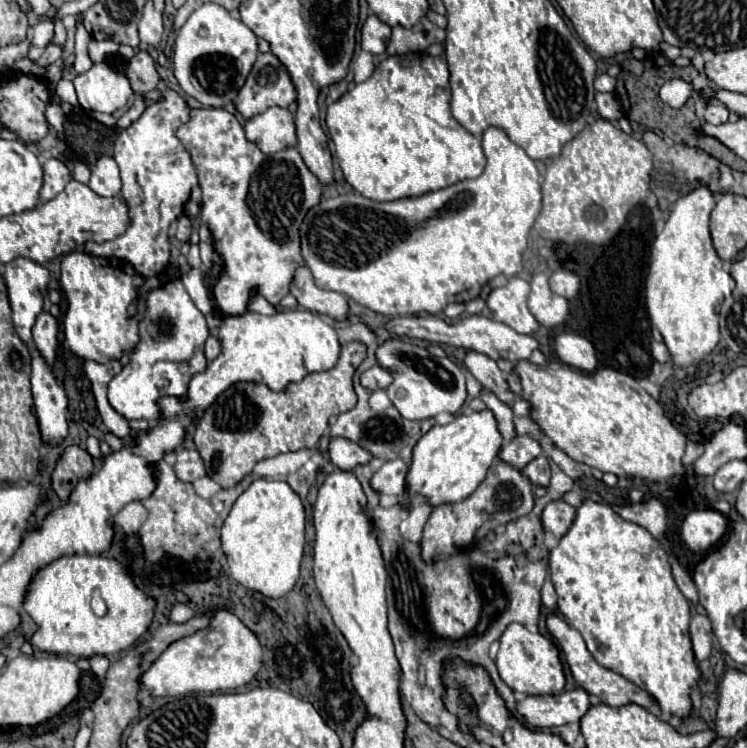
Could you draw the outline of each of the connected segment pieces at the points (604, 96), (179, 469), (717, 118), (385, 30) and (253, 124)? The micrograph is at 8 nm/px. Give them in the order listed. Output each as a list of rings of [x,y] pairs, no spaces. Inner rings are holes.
[[[598,93],[596,105],[598,105],[600,117],[604,117],[604,119],[620,119],[622,117],[620,103],[618,103],[616,95],[612,95],[612,93]]]
[[[178,449],[174,471],[182,481],[194,481],[206,475],[204,461],[196,449]]]
[[[710,103],[710,105],[706,107],[706,111],[704,111],[704,121],[712,123],[712,125],[726,123],[728,117],[730,117],[730,111],[728,111],[724,105],[720,105],[720,103]]]
[[[370,15],[362,27],[362,49],[370,51],[372,55],[386,53],[386,45],[390,41],[390,27],[380,23],[374,15]]]
[[[270,107],[244,123],[246,137],[264,153],[278,153],[298,143],[294,115],[282,107]]]

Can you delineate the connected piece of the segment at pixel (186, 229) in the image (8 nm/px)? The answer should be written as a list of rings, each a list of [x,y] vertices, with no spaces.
[[[182,215],[178,219],[178,231],[176,231],[176,239],[178,241],[190,241],[190,233],[192,233],[192,223],[186,215]]]

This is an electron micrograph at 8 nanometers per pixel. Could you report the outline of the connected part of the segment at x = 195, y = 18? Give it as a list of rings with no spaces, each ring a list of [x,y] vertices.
[[[204,3],[176,33],[172,57],[174,75],[186,95],[208,107],[224,107],[236,99],[256,61],[256,55],[256,35],[242,21],[230,17],[224,7],[216,3]]]

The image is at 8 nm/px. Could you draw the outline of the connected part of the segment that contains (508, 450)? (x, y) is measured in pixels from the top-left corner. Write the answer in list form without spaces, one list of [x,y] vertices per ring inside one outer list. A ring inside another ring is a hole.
[[[514,437],[512,441],[508,441],[502,451],[500,451],[500,459],[514,465],[516,469],[524,469],[532,459],[536,459],[542,453],[542,447],[536,439],[532,437]]]

